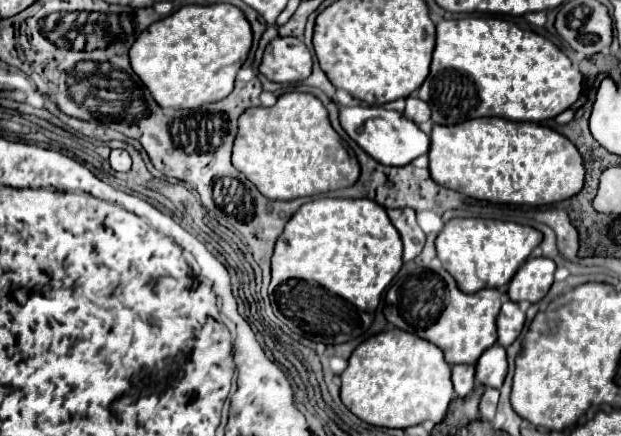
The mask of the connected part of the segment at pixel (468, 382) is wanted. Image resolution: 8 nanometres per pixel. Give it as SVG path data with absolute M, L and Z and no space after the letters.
M456 365L452 367L452 383L458 397L466 397L474 387L474 367Z

